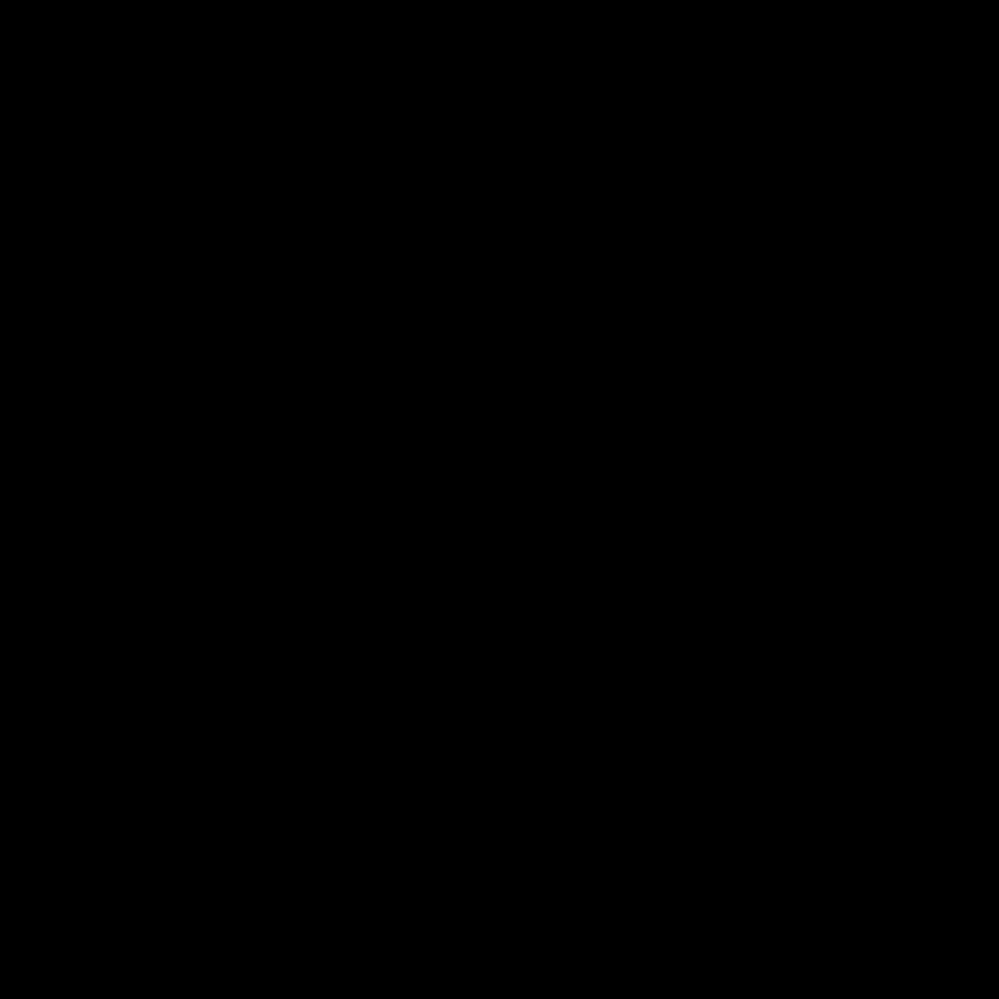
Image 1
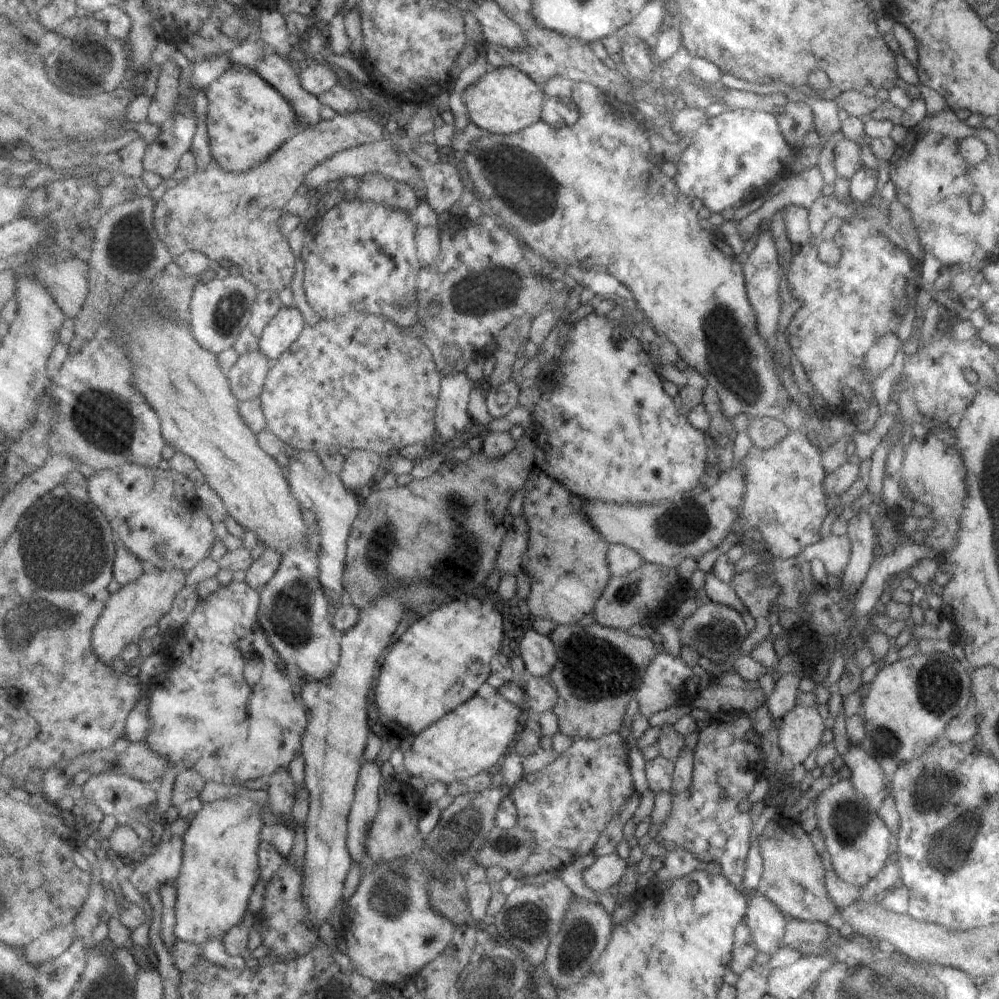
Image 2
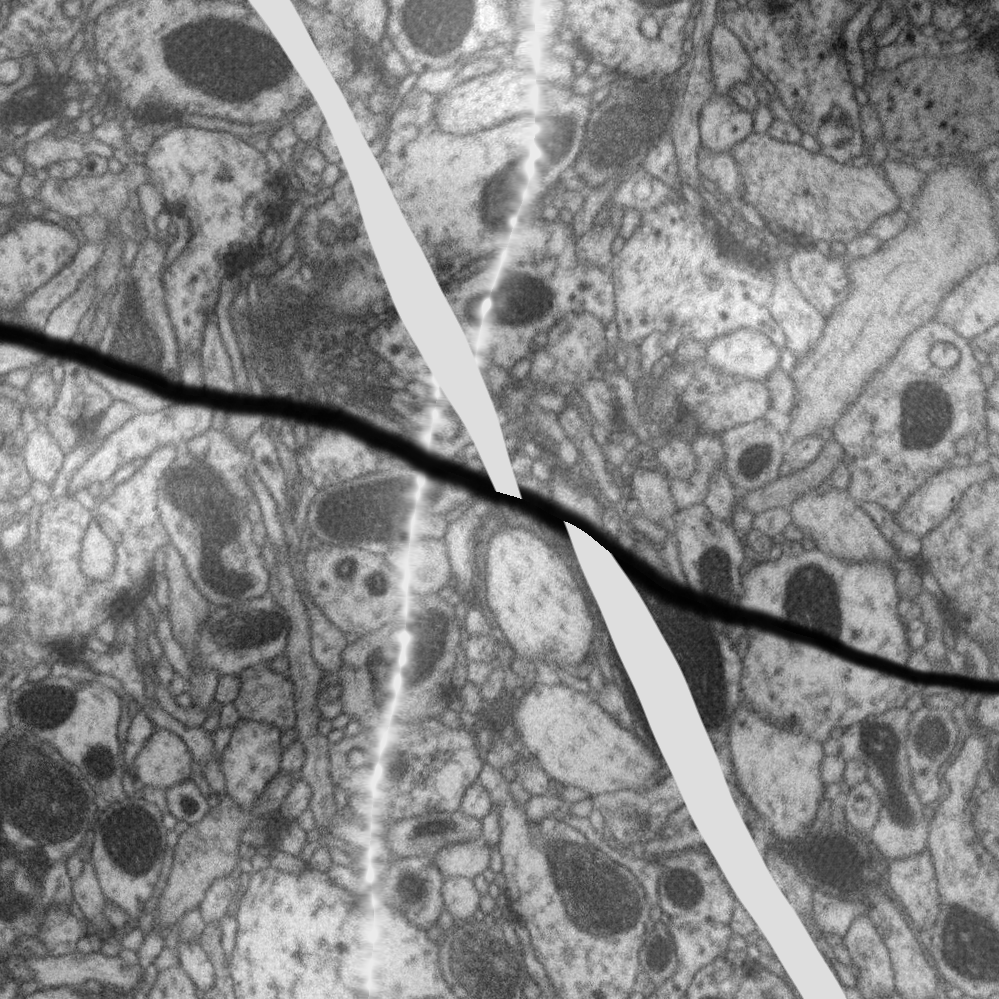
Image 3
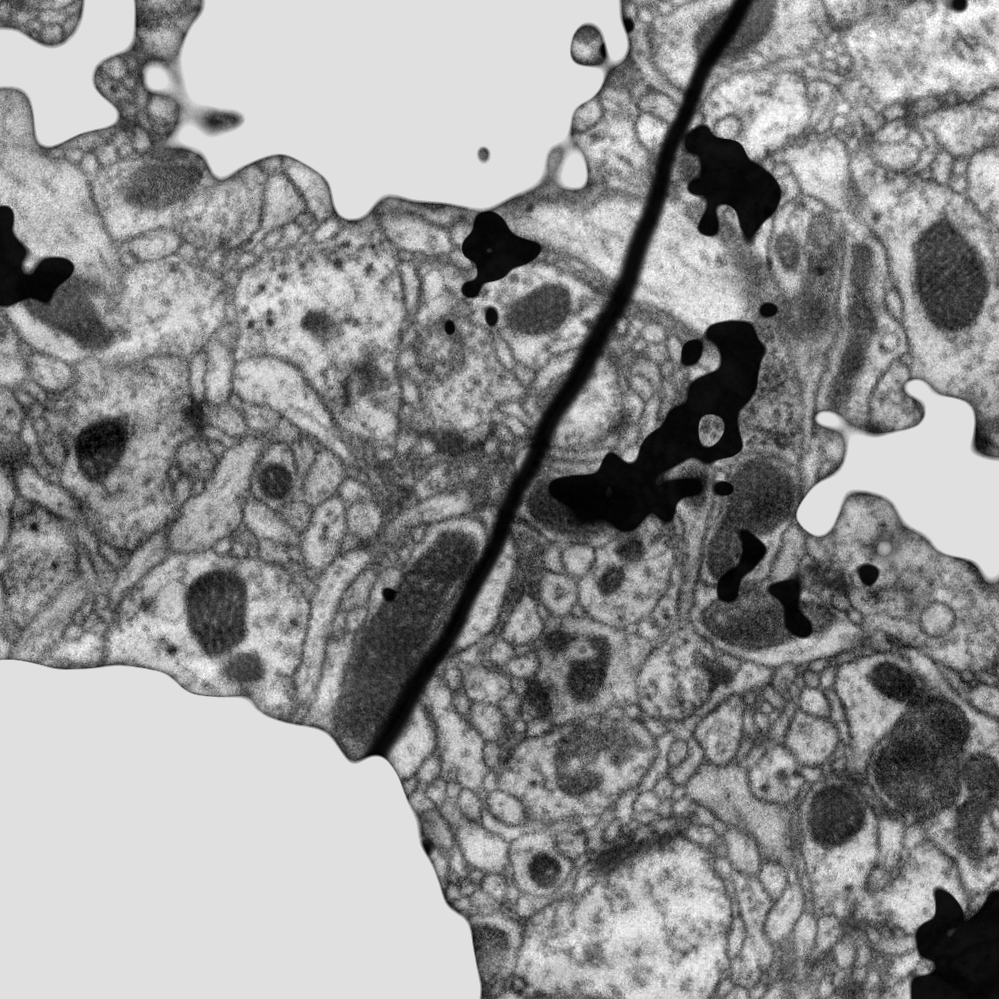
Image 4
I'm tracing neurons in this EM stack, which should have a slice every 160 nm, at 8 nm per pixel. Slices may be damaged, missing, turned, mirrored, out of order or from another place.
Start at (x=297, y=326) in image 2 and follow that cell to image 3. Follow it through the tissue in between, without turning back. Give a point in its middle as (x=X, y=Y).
(x=743, y=352)

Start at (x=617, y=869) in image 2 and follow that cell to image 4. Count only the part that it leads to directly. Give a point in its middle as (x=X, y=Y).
(x=485, y=853)

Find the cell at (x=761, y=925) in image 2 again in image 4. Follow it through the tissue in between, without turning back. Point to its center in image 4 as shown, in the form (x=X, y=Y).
(x=741, y=851)

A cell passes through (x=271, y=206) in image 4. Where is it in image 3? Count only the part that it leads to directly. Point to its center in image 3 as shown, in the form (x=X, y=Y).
(x=722, y=169)

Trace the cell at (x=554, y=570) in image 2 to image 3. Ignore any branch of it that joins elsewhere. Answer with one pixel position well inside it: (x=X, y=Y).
(x=427, y=567)

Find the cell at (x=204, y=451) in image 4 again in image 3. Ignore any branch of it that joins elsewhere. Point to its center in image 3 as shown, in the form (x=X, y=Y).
(x=783, y=493)

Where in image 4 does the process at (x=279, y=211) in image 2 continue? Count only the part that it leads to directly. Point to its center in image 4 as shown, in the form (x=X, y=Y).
(x=215, y=205)

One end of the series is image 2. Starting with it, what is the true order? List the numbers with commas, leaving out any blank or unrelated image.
2, 3, 4

